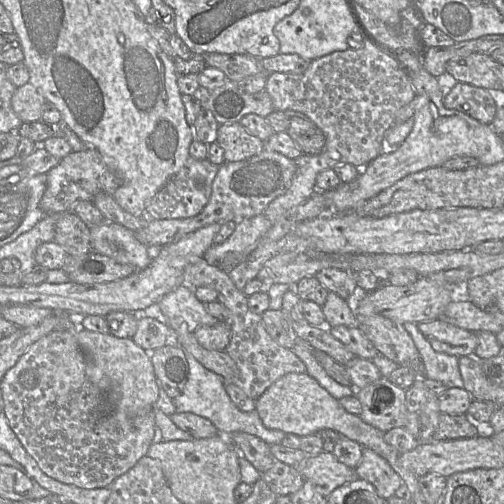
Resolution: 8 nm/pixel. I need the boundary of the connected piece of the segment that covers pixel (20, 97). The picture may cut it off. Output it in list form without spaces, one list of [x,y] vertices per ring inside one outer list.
[[[30,83],[16,88],[11,105],[13,111],[24,122],[41,120],[46,104],[45,97]]]

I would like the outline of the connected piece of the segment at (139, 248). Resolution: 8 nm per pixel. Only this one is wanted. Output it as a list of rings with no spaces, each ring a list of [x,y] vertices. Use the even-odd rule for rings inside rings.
[[[108,221],[89,226],[94,253],[113,258],[119,263],[133,266],[136,270],[146,268],[160,246],[147,247],[139,242],[134,232]]]

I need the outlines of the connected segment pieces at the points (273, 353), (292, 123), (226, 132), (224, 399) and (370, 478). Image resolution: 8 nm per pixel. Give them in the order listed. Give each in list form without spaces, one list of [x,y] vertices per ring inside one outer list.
[[[201,257],[187,264],[183,279],[183,285],[193,289],[203,286],[215,289],[217,301],[229,310],[231,336],[225,351],[235,361],[239,375],[234,381],[227,381],[227,383],[235,384],[248,397],[257,400],[271,384],[282,376],[289,373],[306,373],[307,370],[303,361],[291,349],[282,347],[271,338],[264,326],[261,315],[249,309],[247,296],[237,289],[227,270],[212,266]]]
[[[290,118],[286,132],[301,152],[306,155],[321,153],[325,145],[323,132],[309,119]]]
[[[239,122],[219,125],[216,143],[223,149],[226,162],[248,159],[264,149],[264,141],[250,134]]]
[[[184,351],[184,355],[188,363],[189,373],[182,393],[173,399],[177,412],[190,412],[208,419],[216,427],[218,434],[223,436],[230,436],[237,432],[248,433],[258,437],[269,446],[281,443],[286,435],[284,432],[267,429],[255,409],[250,412],[240,411],[226,393],[224,379],[206,369],[189,352]]]
[[[368,448],[363,449],[362,459],[356,467],[356,477],[372,484],[377,494],[385,500],[395,496],[402,484],[387,460]]]

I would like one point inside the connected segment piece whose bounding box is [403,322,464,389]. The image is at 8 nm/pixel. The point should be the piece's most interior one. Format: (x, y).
(442, 367)

